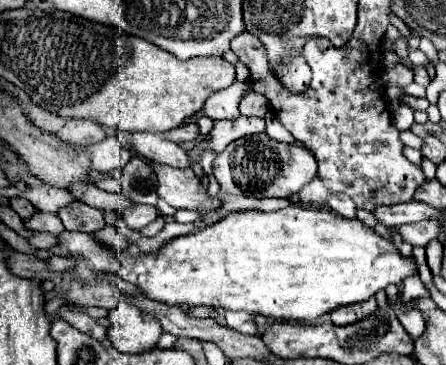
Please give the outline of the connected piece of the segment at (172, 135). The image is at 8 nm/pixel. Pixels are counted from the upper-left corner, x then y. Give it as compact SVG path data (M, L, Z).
M192 121L188 125L182 125L182 127L176 127L176 129L168 131L168 133L164 133L164 137L168 141L174 141L174 143L178 143L178 141L196 141L196 139L200 139L200 129Z

